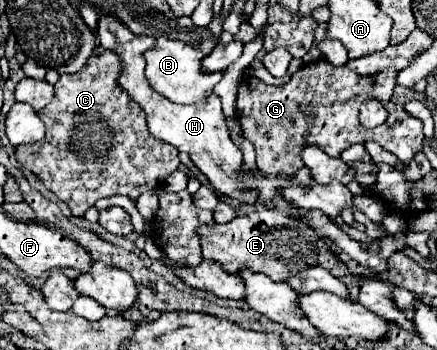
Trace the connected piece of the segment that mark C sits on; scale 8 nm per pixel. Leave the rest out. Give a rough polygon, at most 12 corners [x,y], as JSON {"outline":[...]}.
{"outline":[[116,52],[62,74],[18,146],[74,216],[178,168],[120,88]]}

